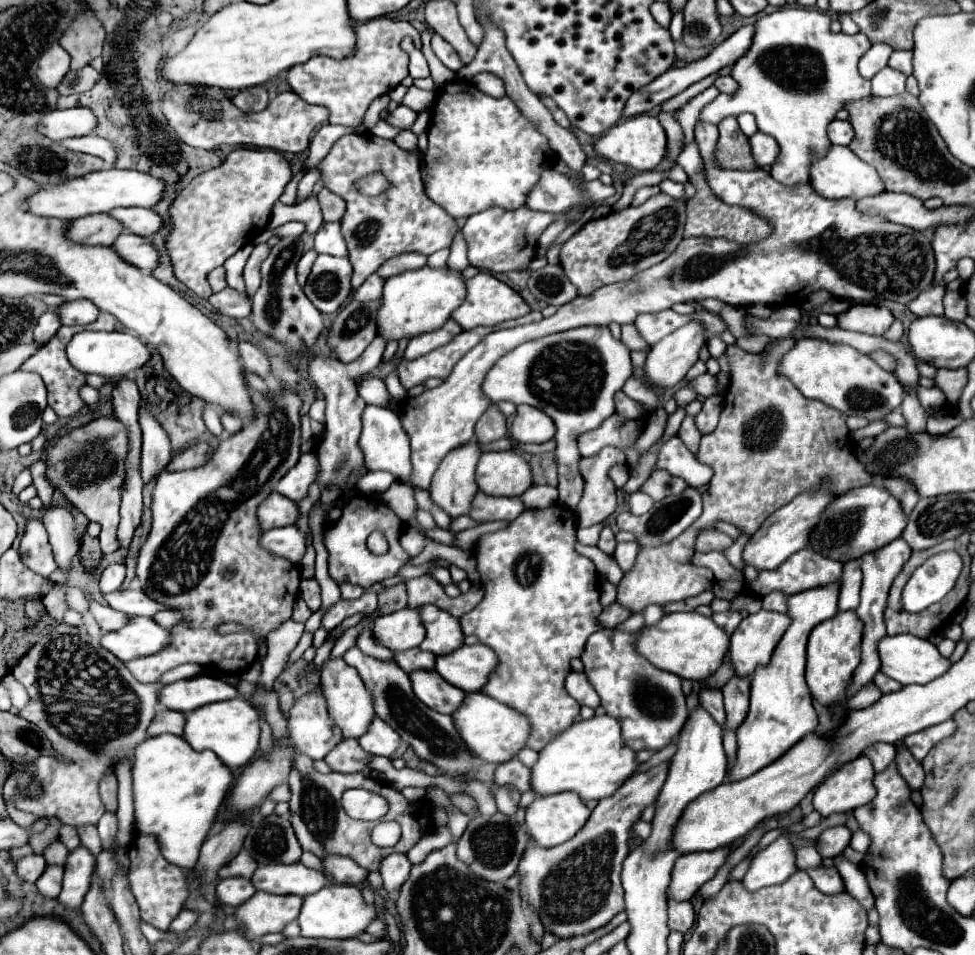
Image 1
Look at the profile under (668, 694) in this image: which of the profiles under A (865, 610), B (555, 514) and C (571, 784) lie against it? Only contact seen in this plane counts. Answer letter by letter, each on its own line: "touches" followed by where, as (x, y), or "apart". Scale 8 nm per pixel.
A: apart
B: touches (587, 640)
C: touches (621, 732)

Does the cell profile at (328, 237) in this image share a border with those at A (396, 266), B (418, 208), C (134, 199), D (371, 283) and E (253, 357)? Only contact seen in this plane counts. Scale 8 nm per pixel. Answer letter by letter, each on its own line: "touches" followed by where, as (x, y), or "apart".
A: apart
B: touches (343, 238)
C: apart
D: apart
E: apart

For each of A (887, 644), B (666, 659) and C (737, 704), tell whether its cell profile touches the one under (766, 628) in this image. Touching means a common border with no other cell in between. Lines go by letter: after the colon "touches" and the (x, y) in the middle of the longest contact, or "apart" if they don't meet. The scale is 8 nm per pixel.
A: apart
B: touches (729, 645)
C: touches (741, 676)

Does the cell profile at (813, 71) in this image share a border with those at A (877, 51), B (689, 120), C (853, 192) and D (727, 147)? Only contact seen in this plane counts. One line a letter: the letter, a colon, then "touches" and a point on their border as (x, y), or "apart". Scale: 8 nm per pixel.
A: touches (858, 64)
B: touches (704, 106)
C: touches (817, 159)
D: touches (725, 117)

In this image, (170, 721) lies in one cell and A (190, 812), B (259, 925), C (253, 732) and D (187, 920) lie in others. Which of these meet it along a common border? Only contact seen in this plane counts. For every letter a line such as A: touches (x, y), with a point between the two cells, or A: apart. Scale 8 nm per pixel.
A: touches (166, 733)
B: apart
C: touches (185, 724)
D: apart

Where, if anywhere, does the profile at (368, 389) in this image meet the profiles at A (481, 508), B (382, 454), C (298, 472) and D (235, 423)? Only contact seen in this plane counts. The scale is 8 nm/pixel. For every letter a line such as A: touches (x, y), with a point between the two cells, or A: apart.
A: apart
B: touches (377, 405)
C: apart
D: apart

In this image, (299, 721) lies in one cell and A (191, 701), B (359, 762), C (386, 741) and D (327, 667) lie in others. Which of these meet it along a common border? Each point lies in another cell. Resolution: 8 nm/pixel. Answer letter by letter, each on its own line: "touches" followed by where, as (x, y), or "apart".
A: apart
B: touches (332, 748)
C: apart
D: touches (329, 715)

